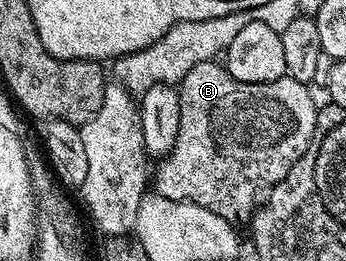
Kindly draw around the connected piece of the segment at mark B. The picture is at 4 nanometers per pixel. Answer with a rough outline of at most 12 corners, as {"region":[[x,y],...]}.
{"region":[[217,59],[178,88],[153,191],[231,222],[308,150],[320,111],[288,75]]}

